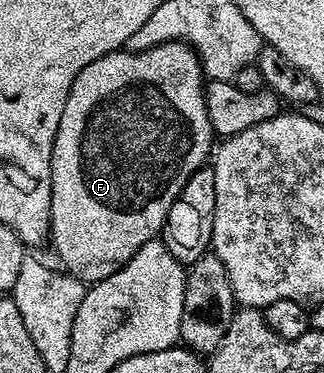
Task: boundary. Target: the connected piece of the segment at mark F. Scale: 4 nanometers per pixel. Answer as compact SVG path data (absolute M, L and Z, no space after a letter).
M170 40L164 44L158 44L147 48L144 52L120 50L109 52L106 56L97 58L89 66L77 74L73 86L69 90L69 98L65 102L65 114L61 114L61 126L55 135L55 145L51 155L51 234L50 243L55 243L55 252L64 269L70 275L78 276L84 282L104 280L109 274L113 274L116 266L125 263L133 254L143 252L148 247L151 239L162 233L164 224L167 223L167 215L173 206L173 202L185 190L185 184L198 168L208 163L213 152L213 133L209 114L207 113L207 94L205 91L205 73L203 65L199 62L199 55L190 44L182 40Z

